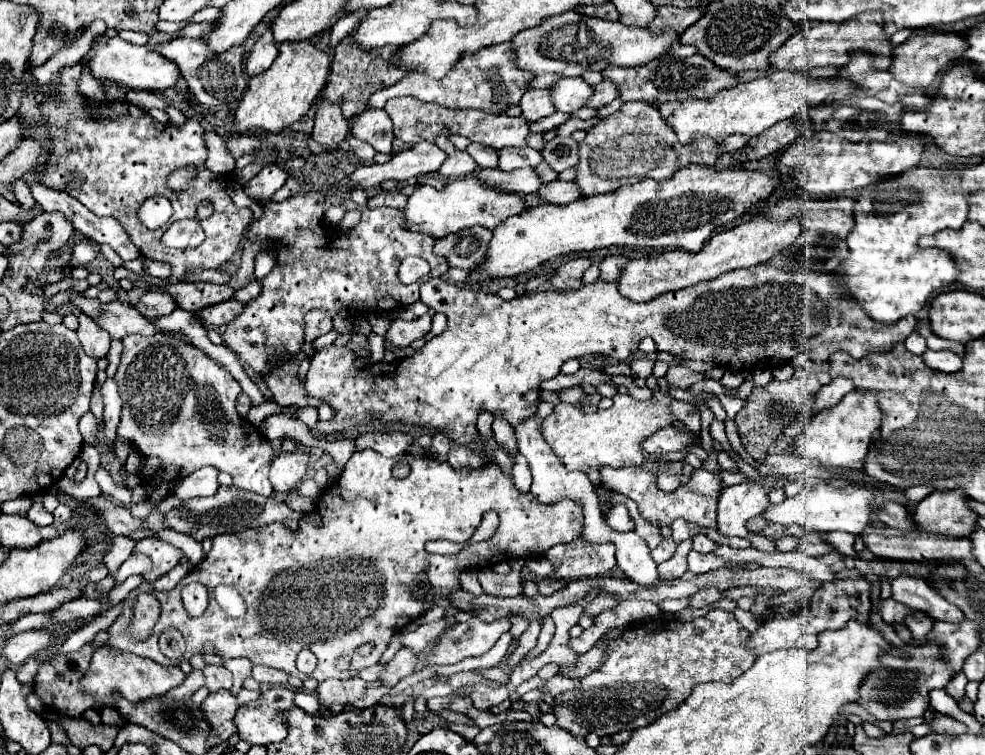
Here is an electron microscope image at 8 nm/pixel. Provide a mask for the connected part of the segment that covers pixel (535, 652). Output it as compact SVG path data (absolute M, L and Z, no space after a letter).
M544 618L544 620L542 620L542 632L540 632L540 636L538 636L538 644L524 656L524 660L532 660L532 658L540 656L540 654L548 648L552 636L554 636L554 622L552 622L552 618Z

